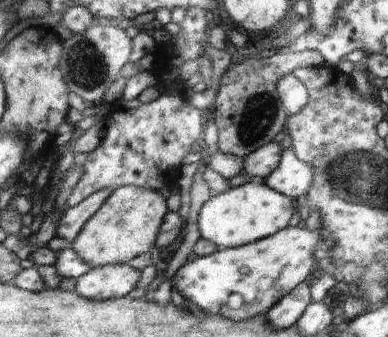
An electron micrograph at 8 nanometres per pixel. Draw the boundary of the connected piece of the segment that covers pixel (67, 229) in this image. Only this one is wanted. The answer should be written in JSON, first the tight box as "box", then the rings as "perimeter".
{"box":[57,189,113,242],"perimeter":[[[113,189],[99,190],[91,194],[89,198],[77,206],[65,210],[58,223],[57,233],[59,237],[72,242],[78,235],[87,220],[101,207],[104,199]]]}

